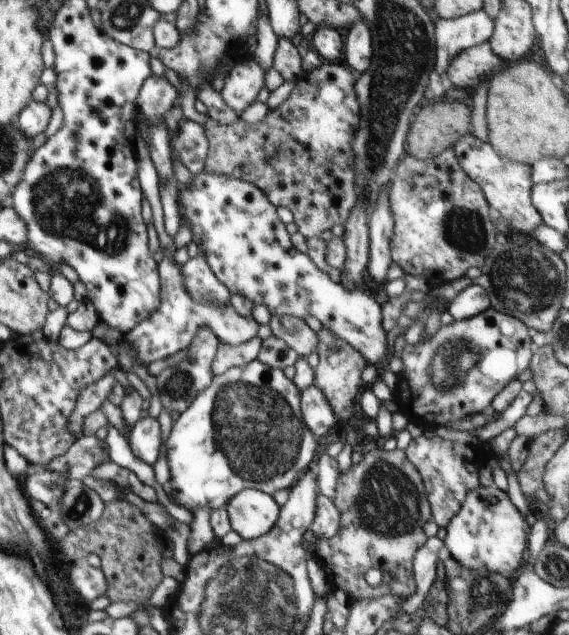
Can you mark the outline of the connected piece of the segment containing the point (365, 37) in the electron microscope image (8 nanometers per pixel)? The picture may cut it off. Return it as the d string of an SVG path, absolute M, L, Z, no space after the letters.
M365 21L355 23L345 38L343 62L349 68L363 74L370 66L373 56L373 45L370 28Z

